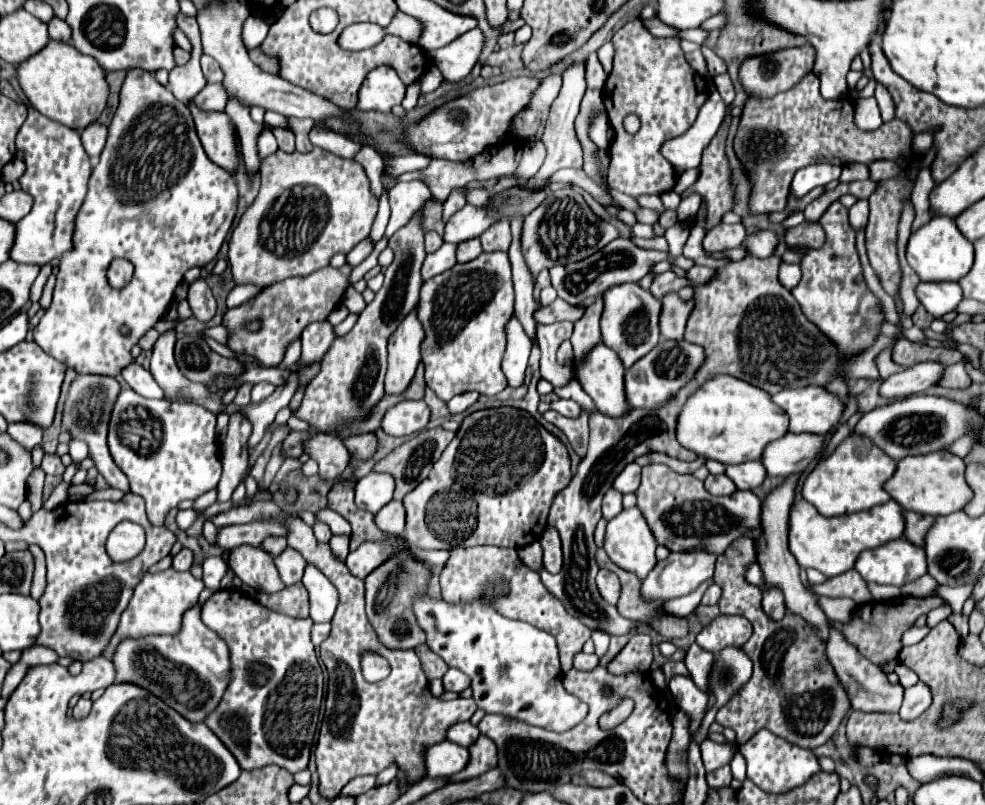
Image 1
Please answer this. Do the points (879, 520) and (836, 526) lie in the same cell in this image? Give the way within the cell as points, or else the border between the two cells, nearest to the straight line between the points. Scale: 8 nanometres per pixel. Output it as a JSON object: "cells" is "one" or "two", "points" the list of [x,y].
{"cells":"one","points":[[858,525]]}

